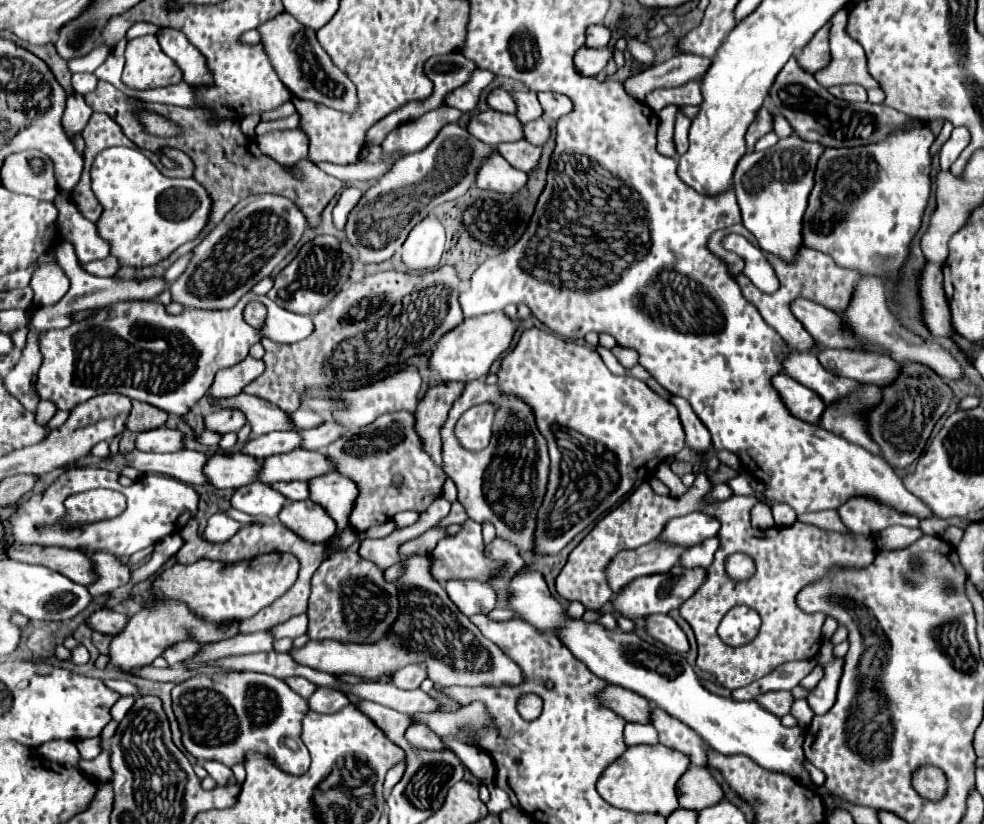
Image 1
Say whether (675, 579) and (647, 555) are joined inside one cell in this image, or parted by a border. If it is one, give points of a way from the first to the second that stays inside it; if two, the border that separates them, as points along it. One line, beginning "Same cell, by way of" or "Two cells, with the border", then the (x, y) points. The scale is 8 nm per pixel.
Two cells, with the border (614, 594), (620, 593), (621, 589), (633, 581), (634, 578), (669, 573), (678, 564)

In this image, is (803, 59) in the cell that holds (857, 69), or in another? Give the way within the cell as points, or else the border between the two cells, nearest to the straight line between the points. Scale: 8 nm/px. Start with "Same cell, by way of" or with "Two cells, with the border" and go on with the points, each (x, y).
Two cells, with the border (815, 76), (818, 72), (832, 64), (832, 53), (829, 43), (832, 27), (831, 20)

